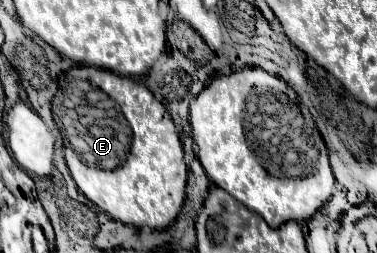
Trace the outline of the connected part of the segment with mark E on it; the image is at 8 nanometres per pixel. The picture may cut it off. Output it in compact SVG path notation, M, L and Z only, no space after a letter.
M73 67L59 77L59 91L53 99L53 119L63 135L65 161L77 187L101 211L121 223L151 229L165 229L179 215L187 183L183 145L169 111L143 83L99 67Z

